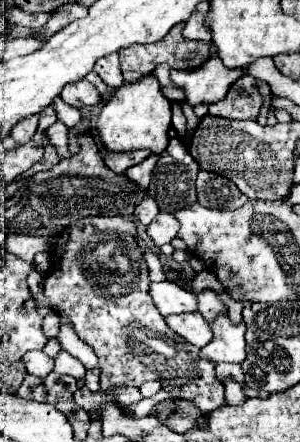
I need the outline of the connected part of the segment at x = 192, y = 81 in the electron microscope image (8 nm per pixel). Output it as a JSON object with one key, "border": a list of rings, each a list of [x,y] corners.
{"border":[[[215,54],[211,56],[211,60],[207,60],[207,64],[203,64],[203,68],[173,70],[171,80],[185,90],[187,102],[191,106],[197,106],[199,102],[213,104],[223,100],[231,84],[243,74],[245,74],[243,68],[233,68],[233,70],[223,68],[223,62]]]}

